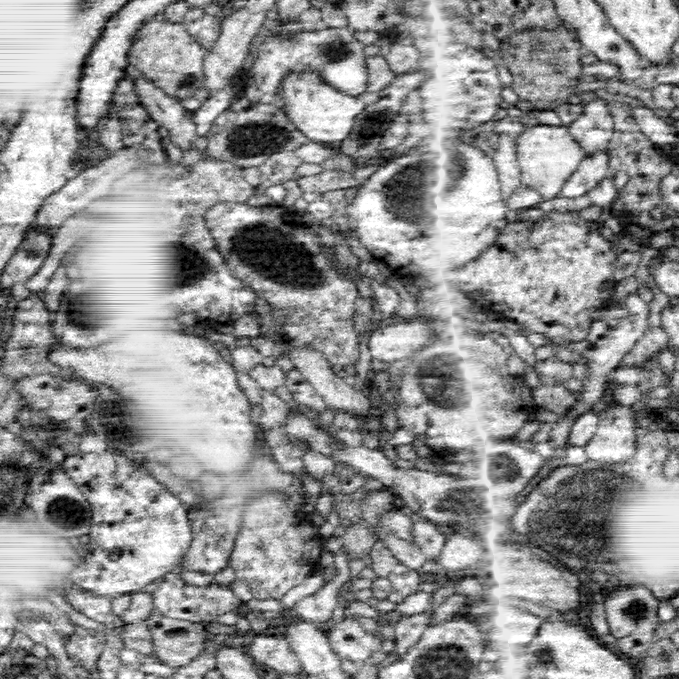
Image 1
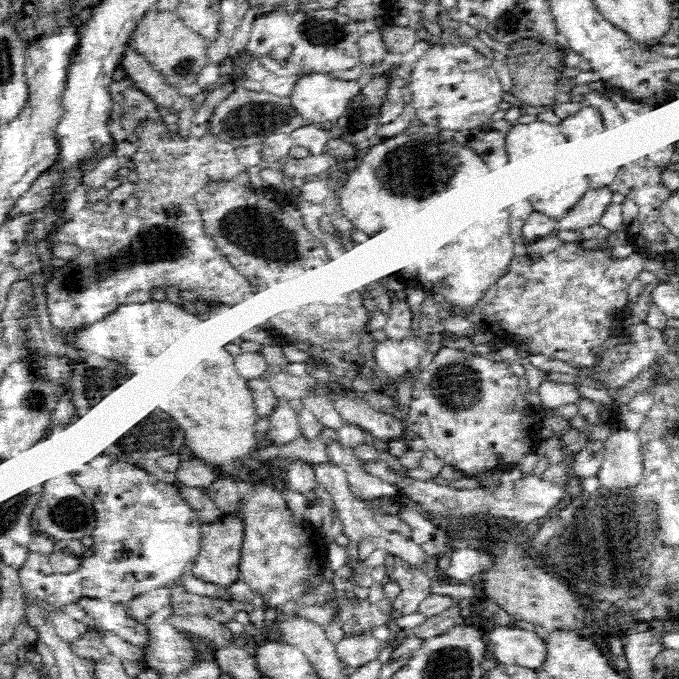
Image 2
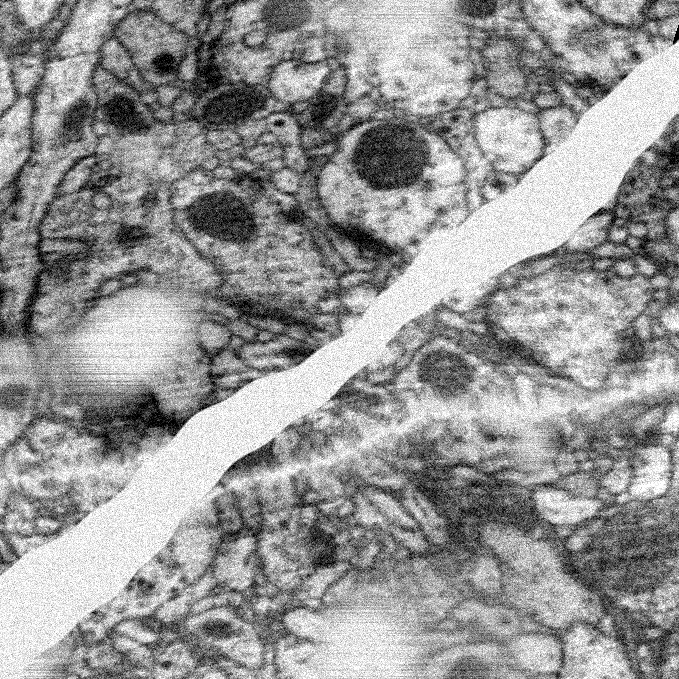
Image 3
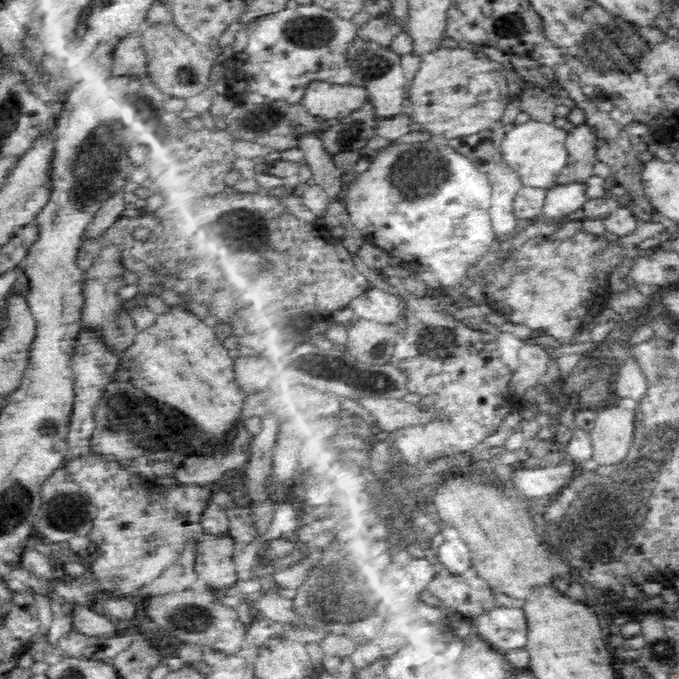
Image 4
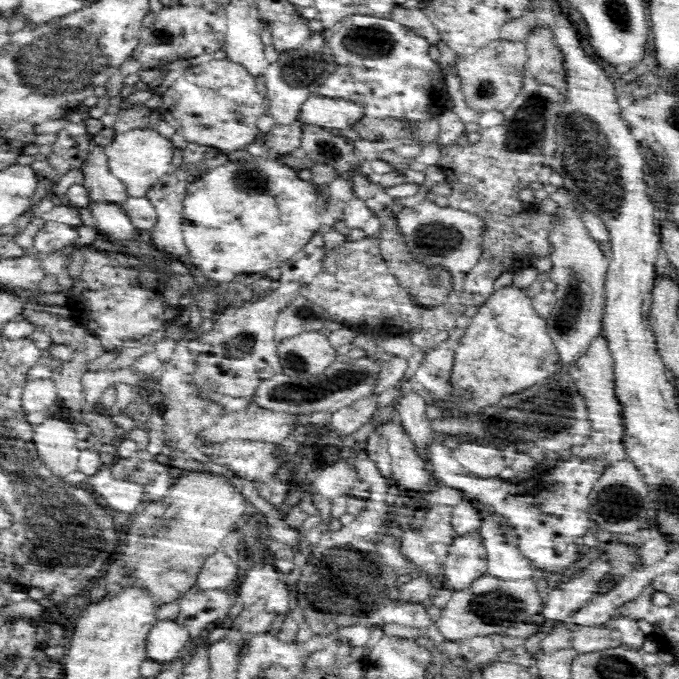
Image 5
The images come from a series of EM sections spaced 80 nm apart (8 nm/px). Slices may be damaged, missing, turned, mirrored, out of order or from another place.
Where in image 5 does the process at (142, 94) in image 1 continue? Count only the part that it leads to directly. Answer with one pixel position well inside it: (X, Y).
(545, 63)

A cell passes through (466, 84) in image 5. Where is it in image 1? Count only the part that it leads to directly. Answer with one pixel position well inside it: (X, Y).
(164, 53)

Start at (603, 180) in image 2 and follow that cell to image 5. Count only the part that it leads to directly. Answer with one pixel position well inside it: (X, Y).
(103, 189)

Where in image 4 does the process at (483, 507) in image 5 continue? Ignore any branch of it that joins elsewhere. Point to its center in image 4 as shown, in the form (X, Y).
(180, 576)

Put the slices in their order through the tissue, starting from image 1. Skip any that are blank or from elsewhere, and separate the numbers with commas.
1, 2, 3, 4, 5

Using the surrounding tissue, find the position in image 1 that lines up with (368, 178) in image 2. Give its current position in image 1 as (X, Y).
(375, 201)

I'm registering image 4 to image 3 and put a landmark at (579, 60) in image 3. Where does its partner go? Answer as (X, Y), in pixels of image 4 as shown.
(603, 72)

